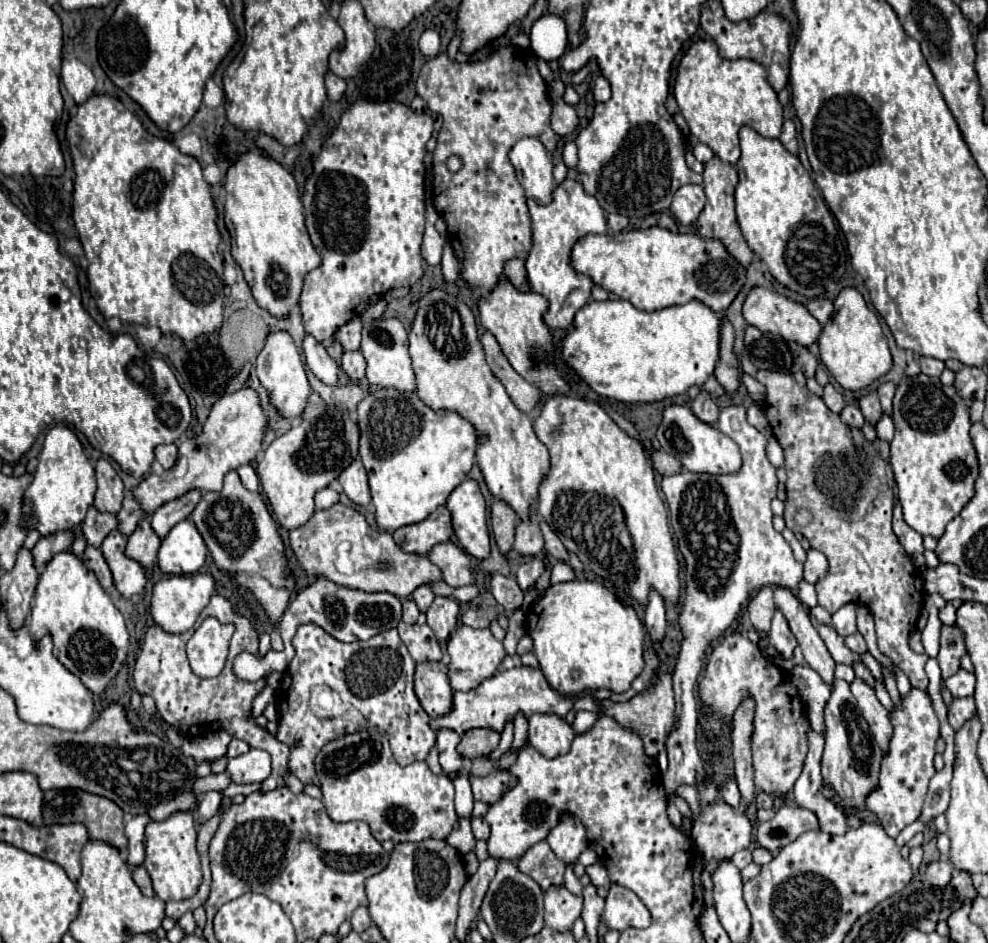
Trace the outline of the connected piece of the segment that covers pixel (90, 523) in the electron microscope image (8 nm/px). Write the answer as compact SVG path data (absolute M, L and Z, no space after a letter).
M94 506L88 508L86 520L84 520L84 524L82 524L82 534L84 534L88 546L100 548L102 540L104 540L114 528L116 528L116 516L114 516L114 514L96 512Z

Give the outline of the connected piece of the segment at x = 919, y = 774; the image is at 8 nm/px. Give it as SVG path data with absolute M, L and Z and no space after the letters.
M912 688L910 694L902 698L902 708L894 708L890 712L890 720L894 726L894 738L890 752L882 760L880 788L876 788L872 796L868 796L866 808L876 812L886 834L890 838L896 838L908 824L912 824L920 816L928 792L928 782L936 774L934 746L940 734L940 724L928 694L920 692L918 688Z

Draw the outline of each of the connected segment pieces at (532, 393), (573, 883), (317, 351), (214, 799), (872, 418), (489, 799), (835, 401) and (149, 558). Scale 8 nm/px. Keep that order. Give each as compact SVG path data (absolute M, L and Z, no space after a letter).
M484 332L482 334L482 344L484 344L484 350L486 350L486 362L490 366L490 370L494 372L494 376L504 384L508 396L512 398L512 402L526 414L530 414L542 394L536 386L532 386L530 382L526 382L508 362L508 358L502 354L502 348L498 344L498 340L494 338L494 334L490 332Z
M566 868L564 880L566 880L566 888L568 888L572 894L576 894L576 896L582 896L582 890L584 890L584 886L580 884L580 878L574 874L574 870L572 870L572 868Z
M312 336L304 338L304 358L306 358L310 370L314 372L314 376L318 380L322 380L328 386L336 386L338 384L340 368L336 364L336 360L330 358L326 348L320 342L312 340Z
M206 792L204 794L202 802L198 804L198 810L194 812L194 818L196 818L198 826L202 826L204 822L208 822L216 814L220 802L222 802L222 794L220 792Z
M874 392L868 394L868 396L864 396L864 398L860 400L860 410L862 410L866 422L870 422L872 426L876 426L878 420L882 418L882 408L880 408L878 396L876 396Z
M494 768L484 778L478 778L472 772L468 772L468 780L472 786L474 800L486 802L486 804L494 804L496 800L500 800L500 796L504 794L504 788L508 788L508 784L512 784L512 776L508 776L508 772L500 770L500 768Z
M828 384L828 386L824 388L824 396L822 396L822 400L824 400L826 406L828 406L832 412L836 412L836 414L840 414L842 408L844 408L844 398L842 398L840 392L834 390L832 384Z
M142 518L138 522L136 530L128 536L124 554L128 558L132 558L134 562L138 562L144 570L150 572L152 566L154 566L154 562L156 562L158 548L160 548L160 538L150 528L150 520L148 518Z

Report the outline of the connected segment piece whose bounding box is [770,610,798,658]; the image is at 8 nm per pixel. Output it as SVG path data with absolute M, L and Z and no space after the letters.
M776 610L774 620L772 620L770 642L772 642L772 646L780 652L780 656L784 656L784 658L790 658L792 652L794 652L794 648L798 646L794 634L790 632L788 622L786 622L786 618L784 618L784 614L782 614L780 610Z

